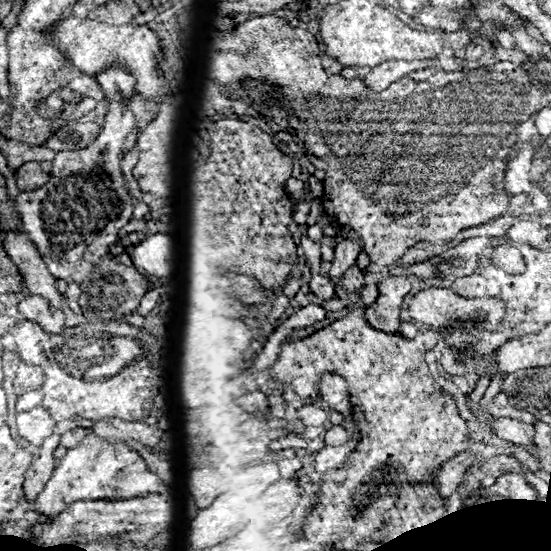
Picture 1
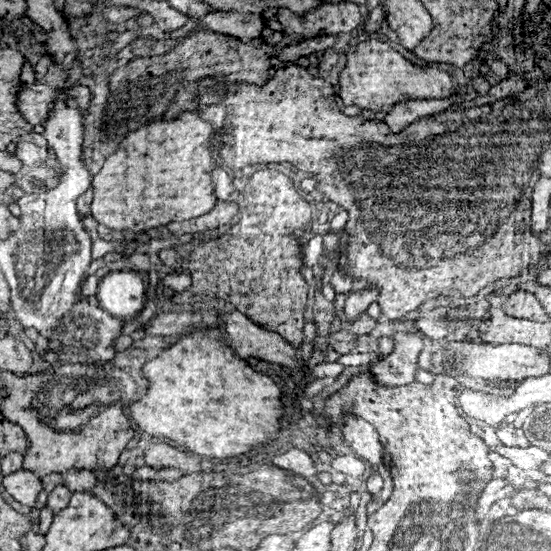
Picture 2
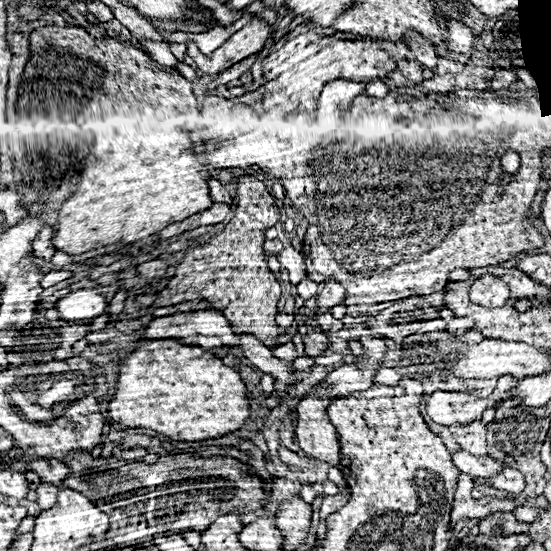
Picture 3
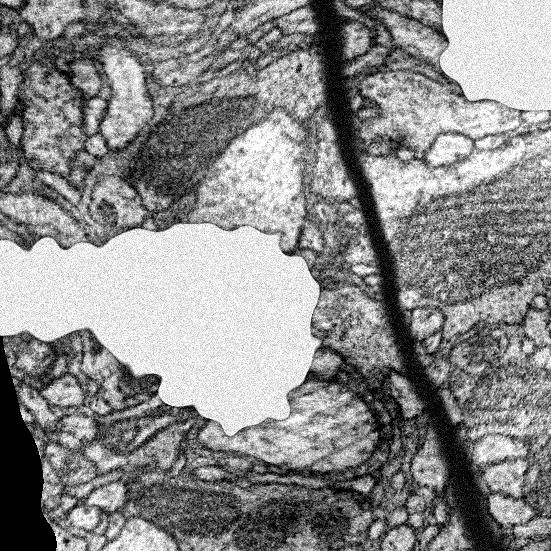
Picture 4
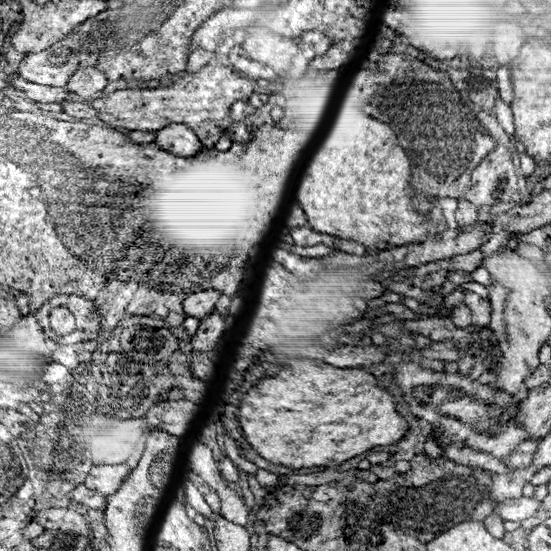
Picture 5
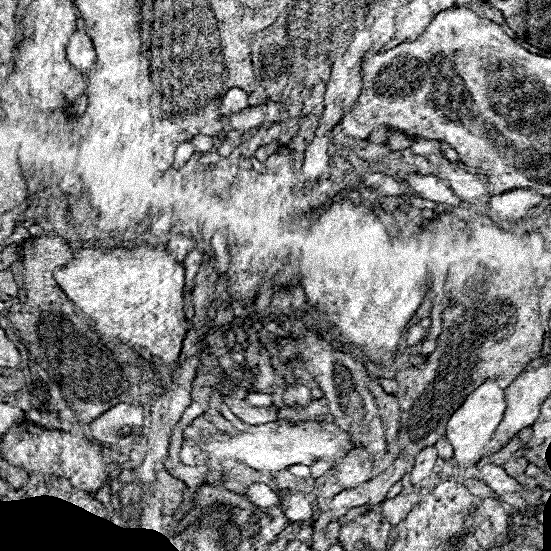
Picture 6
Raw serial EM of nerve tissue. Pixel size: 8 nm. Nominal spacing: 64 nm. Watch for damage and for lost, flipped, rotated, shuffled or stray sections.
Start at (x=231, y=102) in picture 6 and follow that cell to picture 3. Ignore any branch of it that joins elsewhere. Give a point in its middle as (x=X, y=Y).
(x=333, y=293)

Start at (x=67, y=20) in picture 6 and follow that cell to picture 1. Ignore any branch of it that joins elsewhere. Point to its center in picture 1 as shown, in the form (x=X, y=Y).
(x=358, y=33)

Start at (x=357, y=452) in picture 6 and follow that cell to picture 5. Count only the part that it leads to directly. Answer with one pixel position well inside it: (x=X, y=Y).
(x=540, y=410)

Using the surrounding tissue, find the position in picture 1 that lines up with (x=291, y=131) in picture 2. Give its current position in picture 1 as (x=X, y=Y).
(x=267, y=83)

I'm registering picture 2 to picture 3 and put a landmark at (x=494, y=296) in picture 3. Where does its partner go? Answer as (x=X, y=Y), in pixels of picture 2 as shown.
(x=520, y=307)

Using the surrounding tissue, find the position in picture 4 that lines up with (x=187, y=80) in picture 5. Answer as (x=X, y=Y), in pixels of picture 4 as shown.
(x=440, y=85)

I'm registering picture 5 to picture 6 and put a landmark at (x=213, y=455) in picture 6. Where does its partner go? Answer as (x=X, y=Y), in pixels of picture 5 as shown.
(x=530, y=277)

